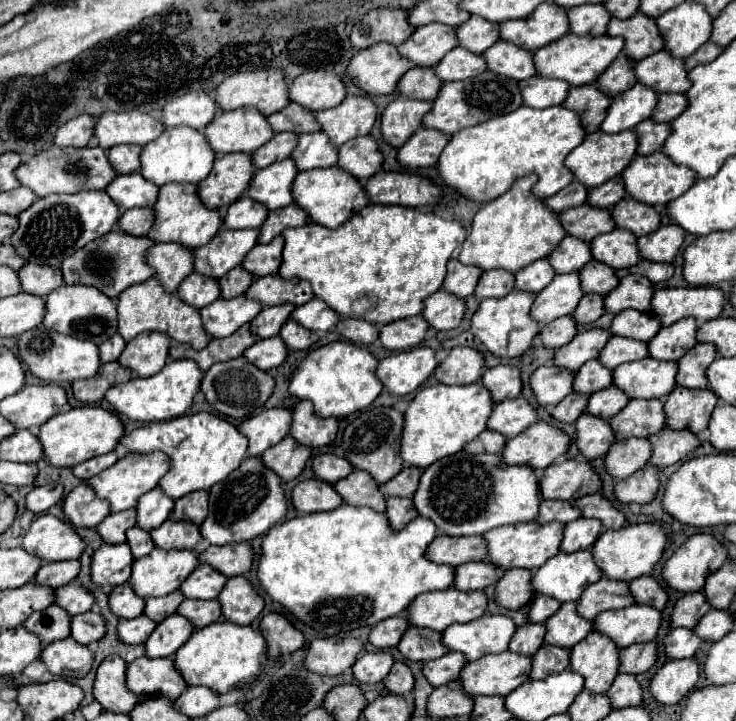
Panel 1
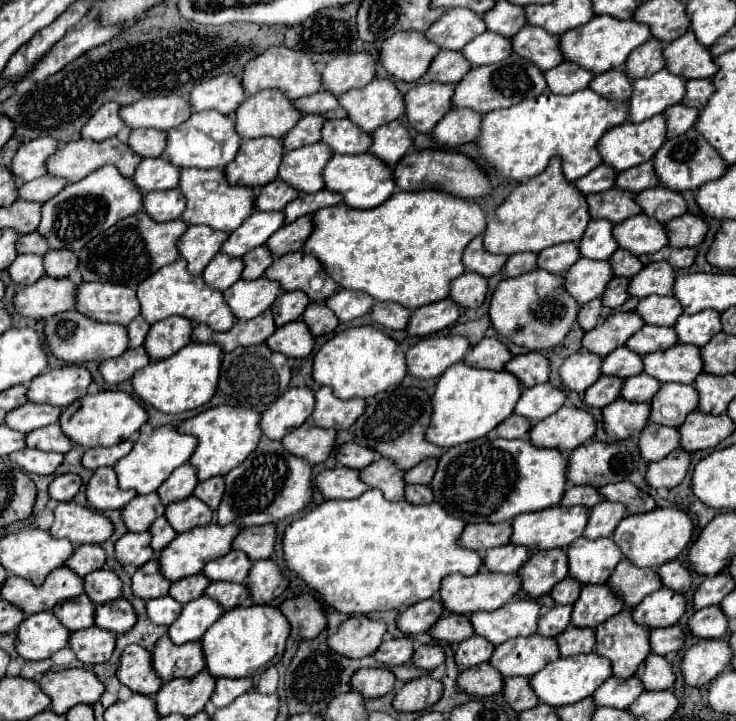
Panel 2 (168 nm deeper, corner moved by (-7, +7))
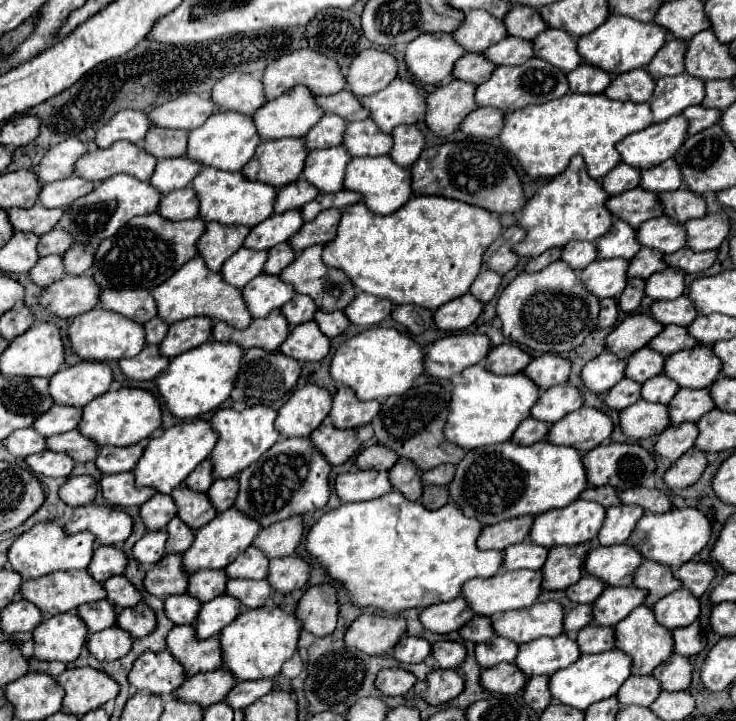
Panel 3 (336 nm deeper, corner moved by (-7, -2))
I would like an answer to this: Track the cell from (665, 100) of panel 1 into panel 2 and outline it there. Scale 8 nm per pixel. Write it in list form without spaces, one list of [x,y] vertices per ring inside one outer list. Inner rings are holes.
[[[712,78],[688,80],[688,92],[686,92],[682,104],[694,106],[694,108],[704,108],[704,102],[708,102],[708,98],[710,98],[712,94],[714,94]]]

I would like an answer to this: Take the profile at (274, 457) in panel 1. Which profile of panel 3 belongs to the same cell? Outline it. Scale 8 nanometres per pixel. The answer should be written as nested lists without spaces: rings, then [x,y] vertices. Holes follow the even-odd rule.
[[[328,421],[310,433],[310,443],[324,455],[330,465],[342,465],[360,449],[360,441],[354,429],[342,431],[332,427]]]

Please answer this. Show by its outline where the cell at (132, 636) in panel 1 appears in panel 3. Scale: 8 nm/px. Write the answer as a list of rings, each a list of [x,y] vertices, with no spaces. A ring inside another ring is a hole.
[[[186,593],[172,595],[172,597],[166,597],[164,611],[166,611],[166,617],[174,625],[190,625],[200,611],[200,601],[196,601],[194,597],[190,597]]]

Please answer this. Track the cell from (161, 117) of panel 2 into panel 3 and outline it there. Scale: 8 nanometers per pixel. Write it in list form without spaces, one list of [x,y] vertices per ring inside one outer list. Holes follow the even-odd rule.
[[[180,95],[180,99],[172,99],[152,109],[148,119],[152,127],[192,131],[194,127],[200,127],[214,111],[216,105],[210,99],[200,99],[198,95]]]

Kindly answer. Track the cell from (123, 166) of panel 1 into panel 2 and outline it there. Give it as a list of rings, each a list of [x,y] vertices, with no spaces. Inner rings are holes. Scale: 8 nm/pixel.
[[[152,128],[132,130],[128,146],[142,158],[162,156],[166,146],[166,130],[152,130]]]

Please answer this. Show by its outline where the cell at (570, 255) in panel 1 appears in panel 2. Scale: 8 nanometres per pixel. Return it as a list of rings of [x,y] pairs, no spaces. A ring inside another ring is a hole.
[[[592,220],[580,240],[580,254],[592,260],[608,260],[618,250],[618,242],[612,236],[614,224],[608,220]]]

